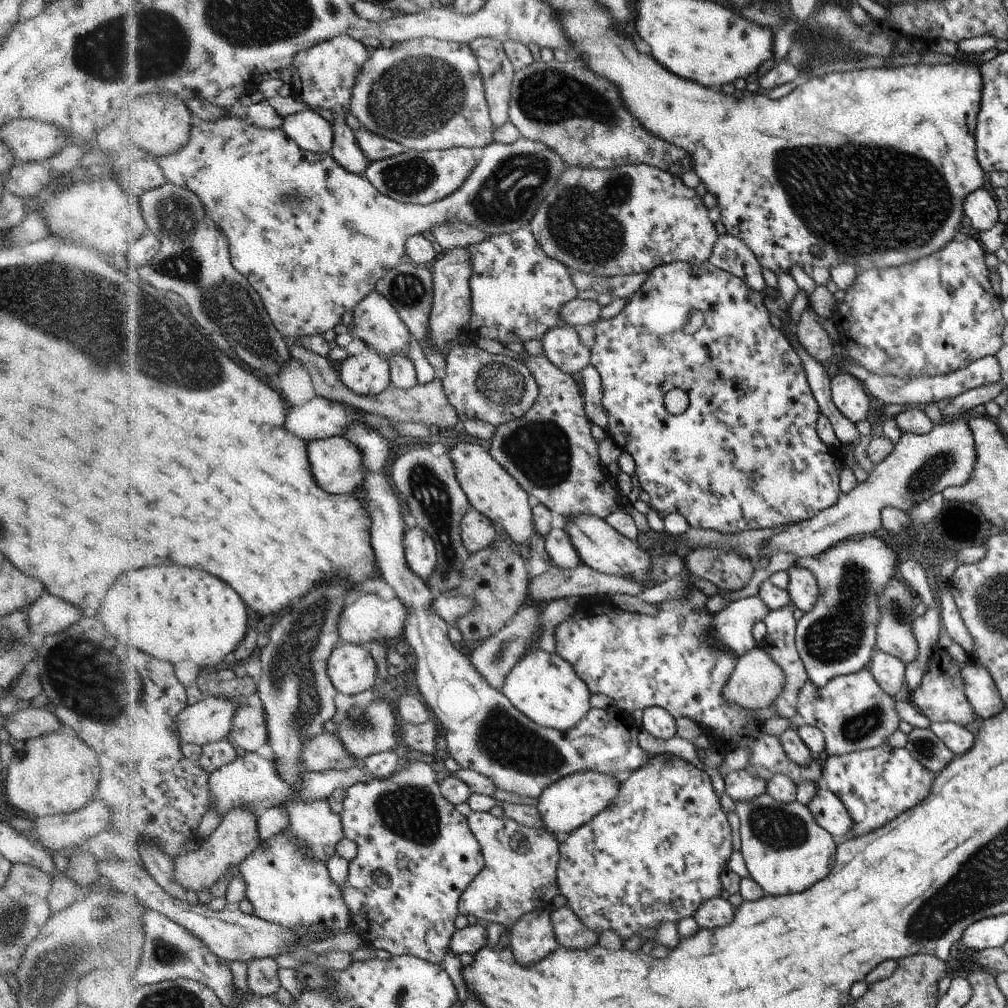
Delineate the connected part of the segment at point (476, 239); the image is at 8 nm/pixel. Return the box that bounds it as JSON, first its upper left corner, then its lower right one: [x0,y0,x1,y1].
[430,223,488,252]

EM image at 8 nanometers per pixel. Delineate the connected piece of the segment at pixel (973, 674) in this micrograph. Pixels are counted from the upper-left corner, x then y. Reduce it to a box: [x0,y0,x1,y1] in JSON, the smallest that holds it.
[960,664,1005,719]

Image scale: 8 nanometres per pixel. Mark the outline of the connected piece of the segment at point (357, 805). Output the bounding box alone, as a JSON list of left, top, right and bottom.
[342,761,485,964]

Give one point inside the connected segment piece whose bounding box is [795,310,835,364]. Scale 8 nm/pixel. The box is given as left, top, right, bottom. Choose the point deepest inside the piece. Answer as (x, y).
(813, 338)

